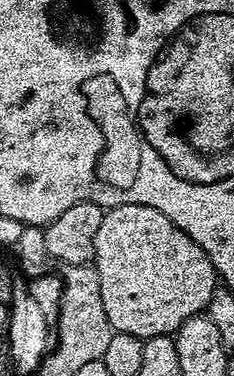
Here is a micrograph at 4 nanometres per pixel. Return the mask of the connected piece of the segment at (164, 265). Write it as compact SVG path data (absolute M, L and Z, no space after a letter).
M146 204L105 209L98 236L94 236L94 252L102 308L118 334L143 339L175 335L186 320L207 311L218 289L210 256L158 208L146 208Z

